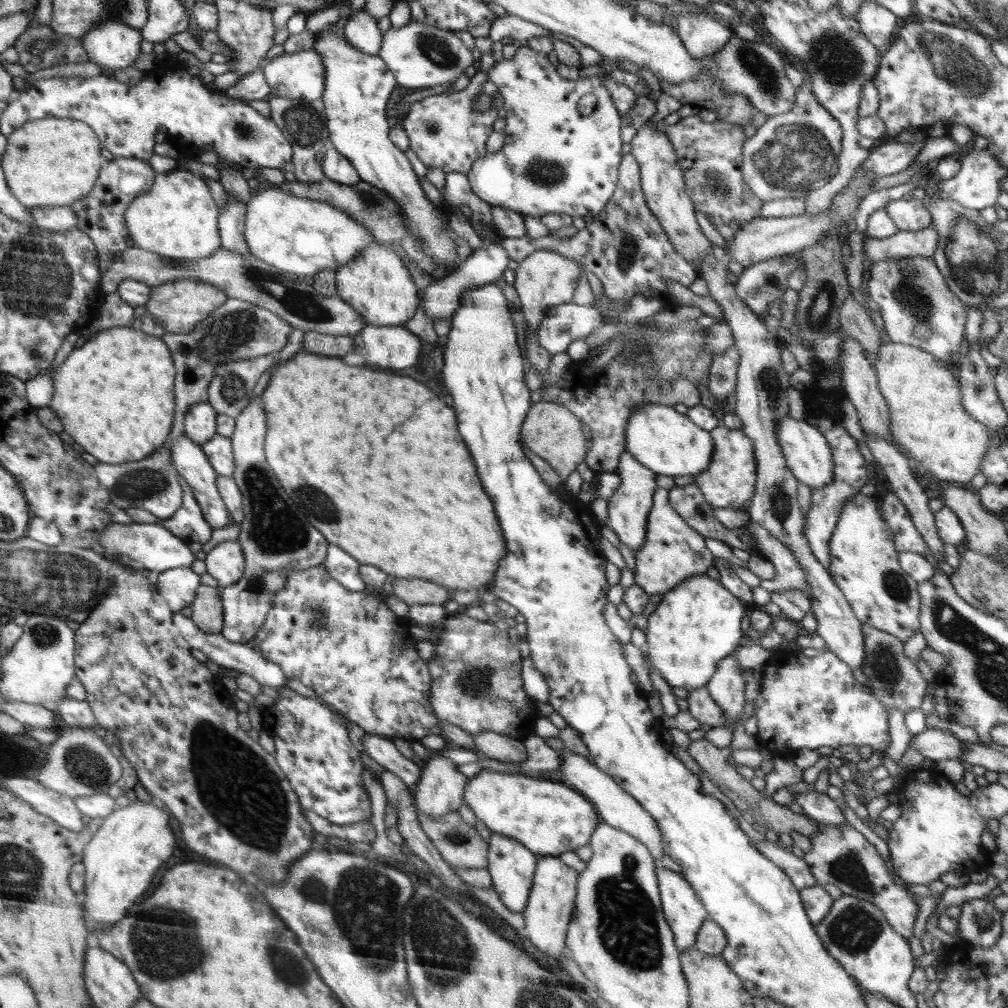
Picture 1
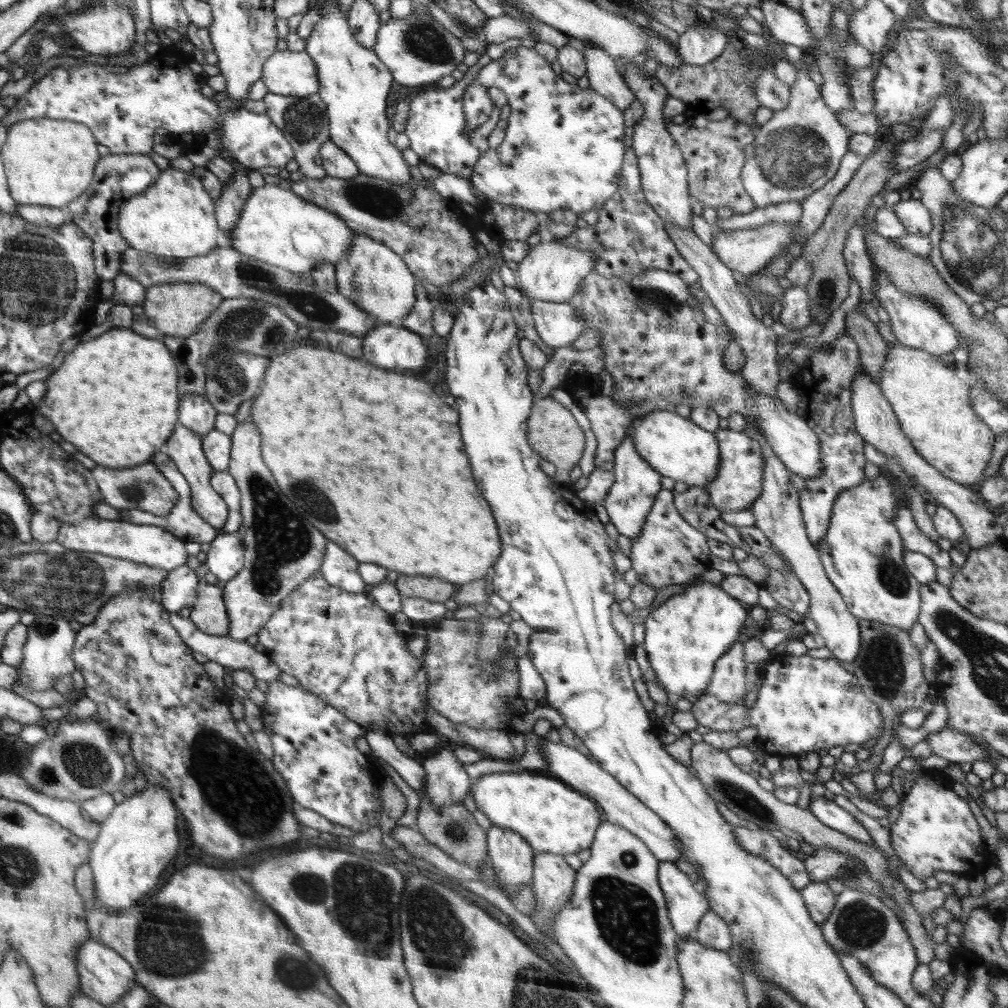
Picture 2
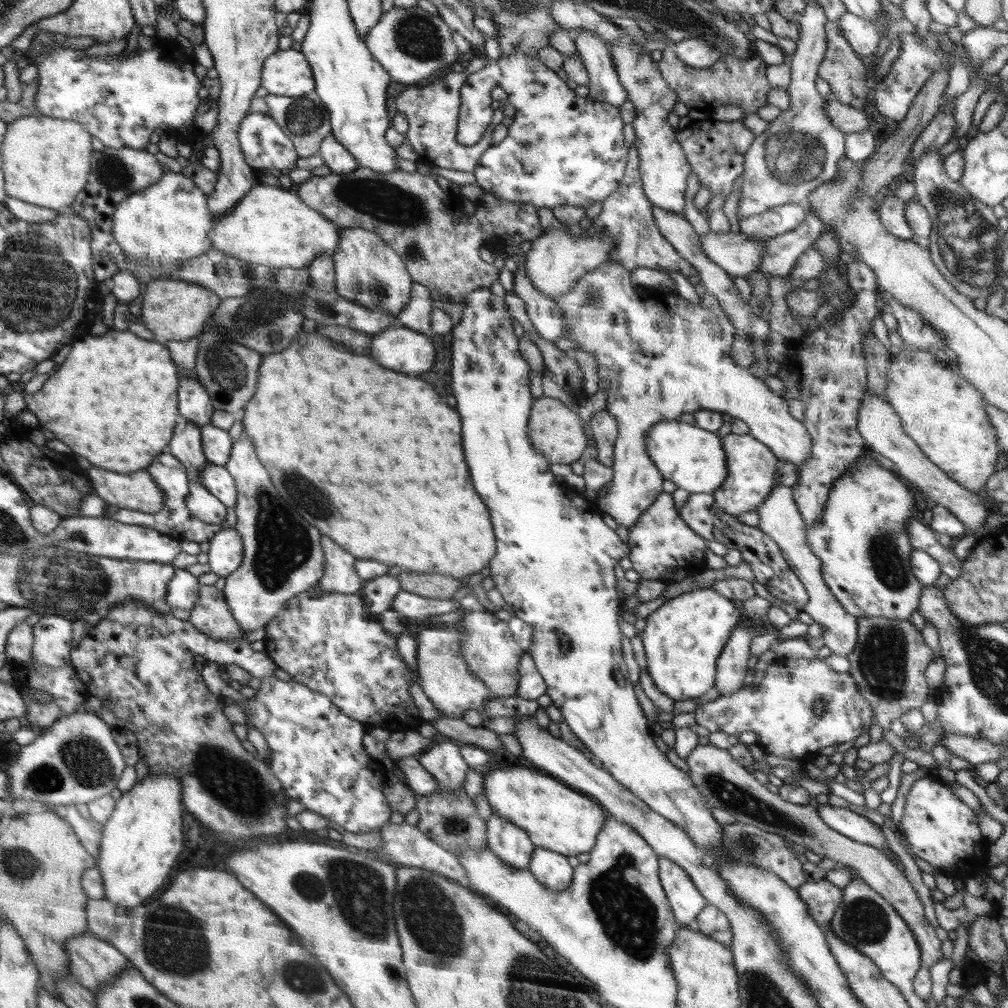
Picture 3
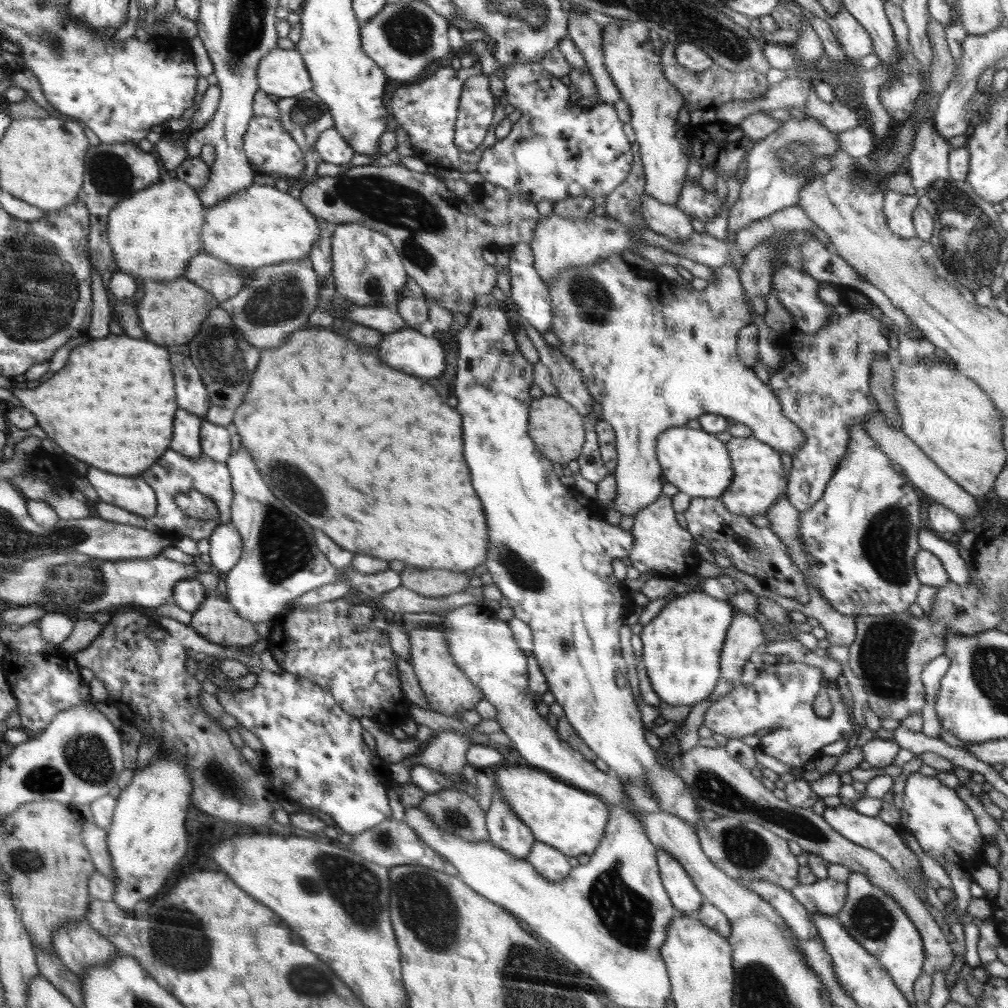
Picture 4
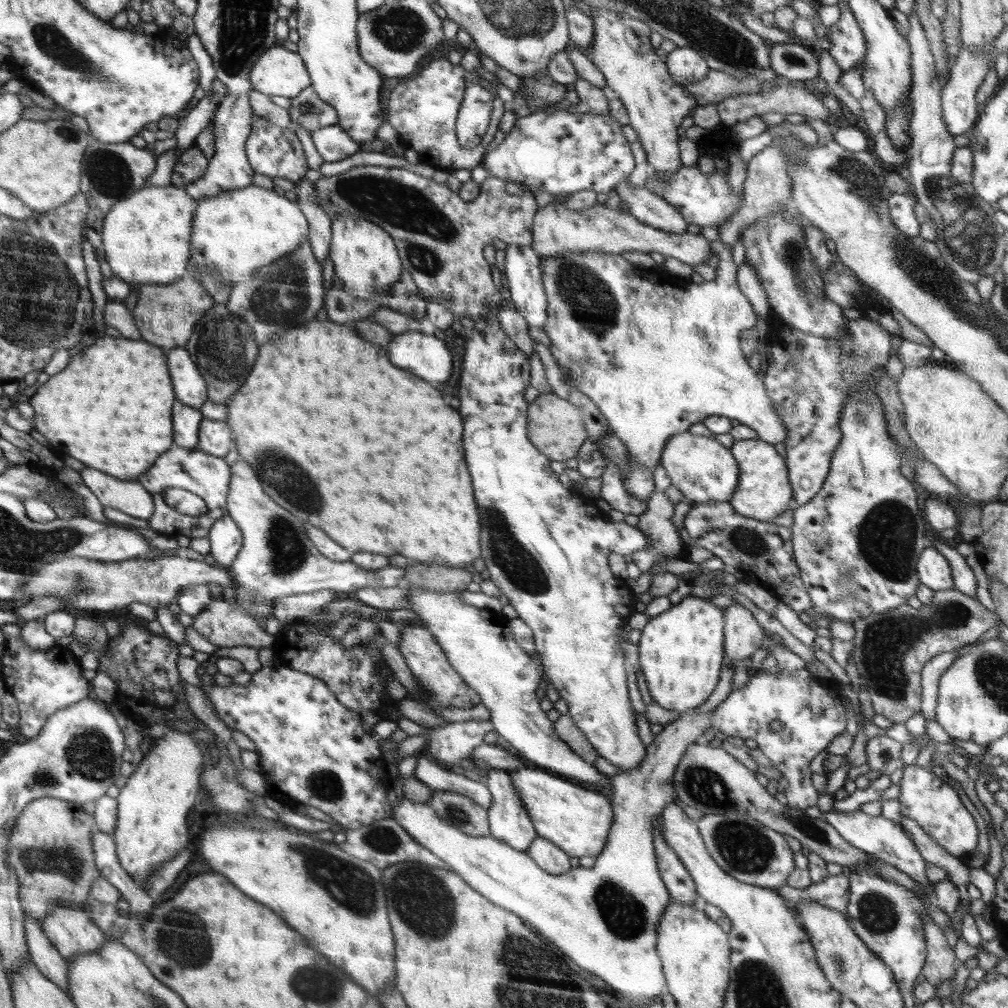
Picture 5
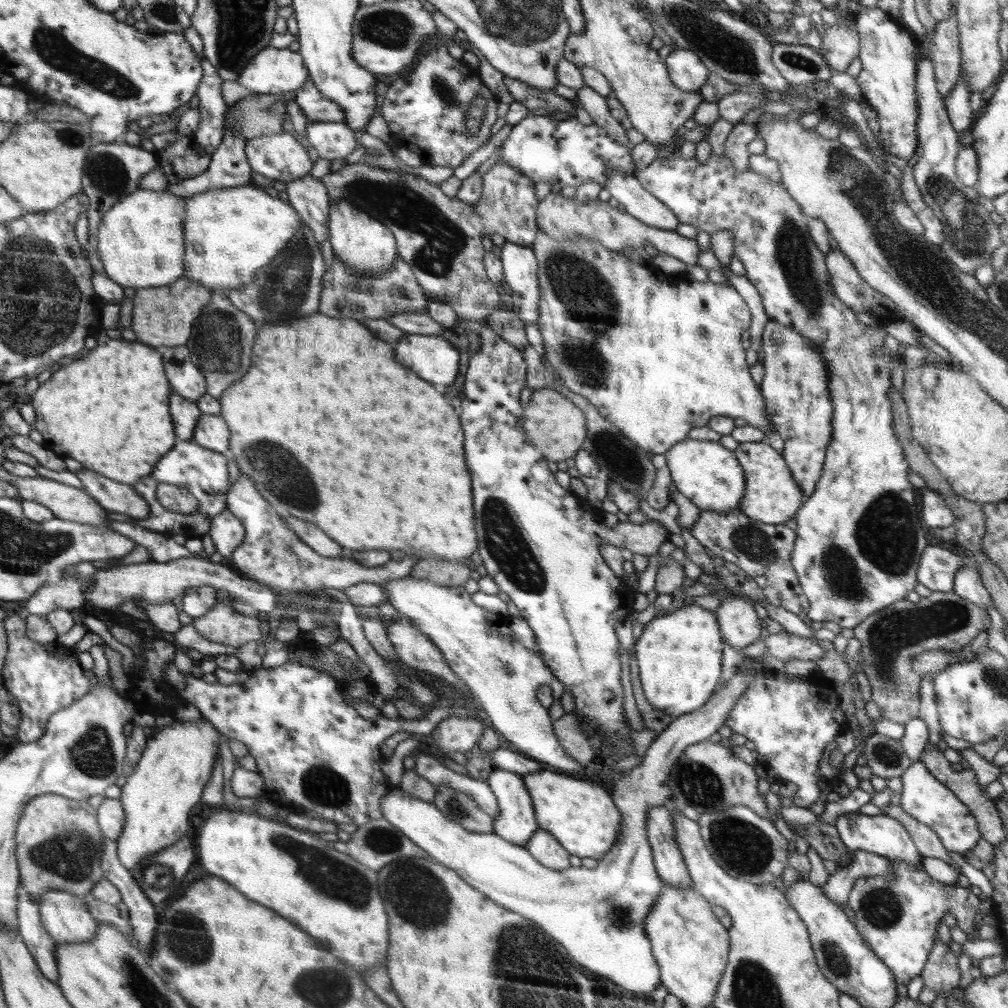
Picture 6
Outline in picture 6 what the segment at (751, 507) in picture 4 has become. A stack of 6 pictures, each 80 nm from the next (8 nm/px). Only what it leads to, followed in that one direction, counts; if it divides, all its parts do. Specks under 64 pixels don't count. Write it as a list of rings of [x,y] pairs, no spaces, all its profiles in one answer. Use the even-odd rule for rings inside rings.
[[[765,440],[741,442],[733,453],[746,473],[745,491],[739,502],[739,511],[751,519],[766,524],[782,524],[795,517],[806,498],[801,488],[794,482],[783,453],[778,453]]]

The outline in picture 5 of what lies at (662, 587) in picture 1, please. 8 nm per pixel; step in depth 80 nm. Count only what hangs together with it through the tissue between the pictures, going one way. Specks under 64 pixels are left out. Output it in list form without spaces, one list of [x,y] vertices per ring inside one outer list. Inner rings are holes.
[[[658,462],[658,467],[654,471],[654,492],[652,496],[646,501],[646,510],[639,516],[639,522],[637,524],[638,530],[644,533],[644,536],[648,536],[649,545],[647,547],[638,549],[636,552],[631,553],[632,562],[638,566],[642,572],[647,572],[665,556],[665,561],[676,562],[676,560],[688,560],[687,547],[688,544],[684,542],[684,539],[680,537],[679,531],[676,529],[673,519],[673,503],[668,499],[664,490],[671,485],[671,480],[666,475],[664,467]]]

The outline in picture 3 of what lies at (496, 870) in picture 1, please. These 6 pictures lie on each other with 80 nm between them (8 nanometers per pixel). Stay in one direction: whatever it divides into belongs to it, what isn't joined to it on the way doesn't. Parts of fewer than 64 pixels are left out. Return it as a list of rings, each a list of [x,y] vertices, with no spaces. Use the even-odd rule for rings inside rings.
[[[496,813],[486,823],[489,849],[509,866],[529,869],[535,846],[527,832]]]

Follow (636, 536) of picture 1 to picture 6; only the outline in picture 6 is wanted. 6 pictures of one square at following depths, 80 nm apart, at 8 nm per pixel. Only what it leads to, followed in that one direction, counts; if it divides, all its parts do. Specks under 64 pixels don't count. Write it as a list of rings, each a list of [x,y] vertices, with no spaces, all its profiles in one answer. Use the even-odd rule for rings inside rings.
[[[538,231],[536,240],[530,246],[534,252],[538,266],[538,282],[540,285],[539,318],[536,321],[538,330],[544,339],[543,363],[548,363],[557,372],[562,384],[587,398],[610,424],[615,424],[624,436],[627,436],[638,448],[651,454],[665,454],[676,443],[688,437],[692,428],[706,426],[715,416],[726,416],[744,419],[750,426],[759,428],[764,433],[767,441],[768,434],[775,428],[770,415],[765,409],[765,400],[760,386],[750,377],[750,367],[746,362],[746,350],[742,347],[741,336],[743,331],[749,329],[751,312],[739,292],[728,283],[698,282],[687,279],[684,284],[679,284],[672,277],[666,277],[663,272],[654,269],[651,265],[642,266],[635,264],[623,252],[610,251],[599,242],[591,238],[579,237],[577,240],[554,240],[544,231]]]

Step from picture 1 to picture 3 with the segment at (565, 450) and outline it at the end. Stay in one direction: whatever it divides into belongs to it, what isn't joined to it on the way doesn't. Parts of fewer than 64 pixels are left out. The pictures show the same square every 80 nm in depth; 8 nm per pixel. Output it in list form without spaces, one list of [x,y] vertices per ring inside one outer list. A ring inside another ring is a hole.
[[[543,396],[532,403],[528,434],[533,442],[533,447],[541,452],[550,463],[571,465],[574,461],[579,460],[588,445],[588,439],[578,413],[552,397]]]

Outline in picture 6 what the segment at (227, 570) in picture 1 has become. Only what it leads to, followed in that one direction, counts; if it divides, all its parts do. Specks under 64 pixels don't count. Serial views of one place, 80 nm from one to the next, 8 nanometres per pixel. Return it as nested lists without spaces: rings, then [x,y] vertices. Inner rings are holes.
[[[229,508],[210,520],[210,538],[214,542],[215,551],[221,554],[224,562],[229,563],[231,554],[245,540],[245,525],[240,517]]]

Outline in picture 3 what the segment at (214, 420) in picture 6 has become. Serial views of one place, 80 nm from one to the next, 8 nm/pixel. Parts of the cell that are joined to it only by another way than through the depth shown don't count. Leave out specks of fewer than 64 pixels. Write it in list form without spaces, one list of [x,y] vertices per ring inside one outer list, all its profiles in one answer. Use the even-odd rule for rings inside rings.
[[[212,424],[202,426],[200,429],[207,460],[214,465],[225,467],[233,450],[230,434],[226,429],[218,428]]]

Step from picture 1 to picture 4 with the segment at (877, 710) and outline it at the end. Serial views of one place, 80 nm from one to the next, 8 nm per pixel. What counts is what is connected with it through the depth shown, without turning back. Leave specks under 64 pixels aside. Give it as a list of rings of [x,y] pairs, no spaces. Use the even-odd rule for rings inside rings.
[[[790,661],[790,664],[777,663],[760,670],[750,684],[738,684],[706,710],[702,724],[729,740],[760,732],[760,750],[789,765],[790,772],[802,774],[806,762],[819,756],[824,746],[856,737],[858,728],[851,711],[852,705],[840,692],[838,680],[827,682],[820,668]],[[821,694],[828,696],[832,704],[832,714],[828,718],[816,716],[813,709],[816,696]]]

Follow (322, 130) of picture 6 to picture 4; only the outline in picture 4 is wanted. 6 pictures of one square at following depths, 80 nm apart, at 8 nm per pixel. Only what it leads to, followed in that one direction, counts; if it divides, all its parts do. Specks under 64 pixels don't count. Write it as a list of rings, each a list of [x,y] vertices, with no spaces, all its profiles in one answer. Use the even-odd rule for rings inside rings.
[[[334,127],[320,134],[316,141],[315,149],[319,152],[324,162],[338,165],[348,164],[355,152],[352,145]]]

